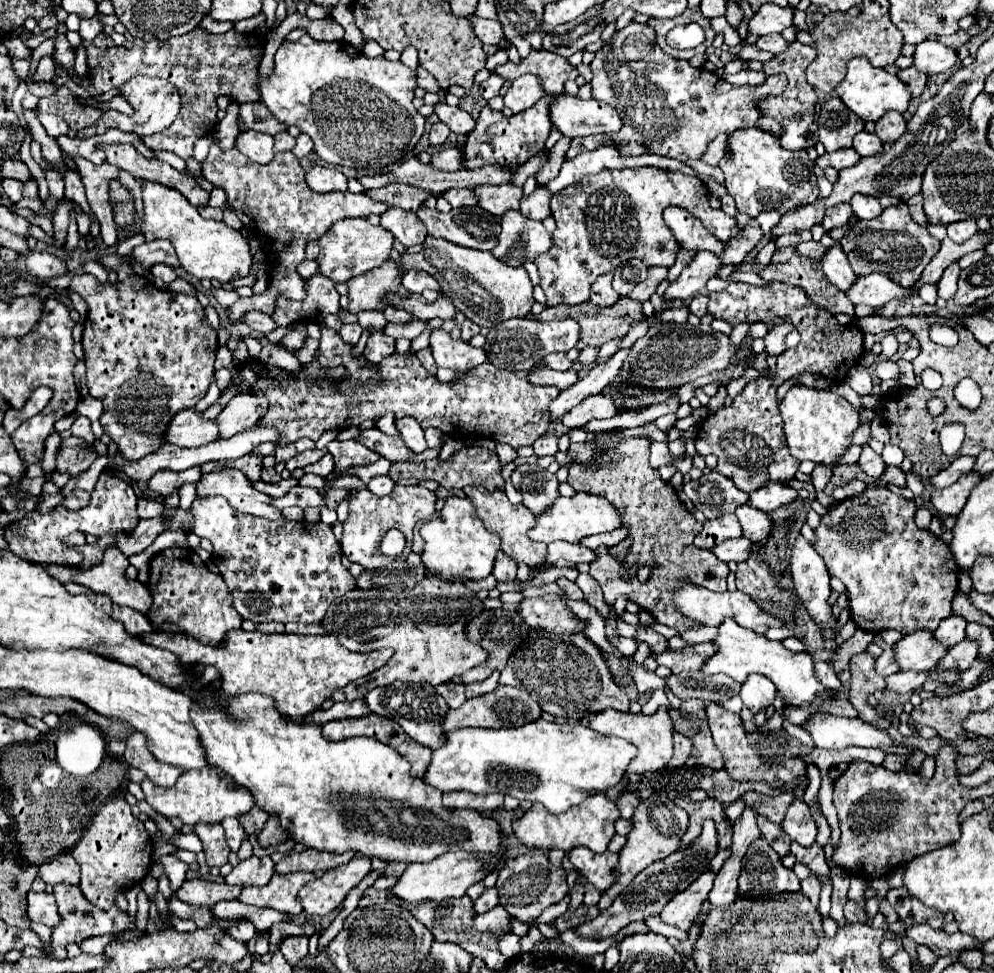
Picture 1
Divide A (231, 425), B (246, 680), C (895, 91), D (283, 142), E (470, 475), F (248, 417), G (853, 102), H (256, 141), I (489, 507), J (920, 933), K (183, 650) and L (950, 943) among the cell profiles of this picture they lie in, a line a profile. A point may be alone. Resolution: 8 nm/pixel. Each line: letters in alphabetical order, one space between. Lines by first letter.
A F
B K
C G
D
E
H
I
J L

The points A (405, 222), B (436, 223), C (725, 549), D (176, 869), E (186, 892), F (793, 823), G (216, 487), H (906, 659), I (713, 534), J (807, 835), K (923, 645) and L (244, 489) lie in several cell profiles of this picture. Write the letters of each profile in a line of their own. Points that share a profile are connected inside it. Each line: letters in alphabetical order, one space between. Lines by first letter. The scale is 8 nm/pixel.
A
B
C
D
E
F J
G L
H K
I

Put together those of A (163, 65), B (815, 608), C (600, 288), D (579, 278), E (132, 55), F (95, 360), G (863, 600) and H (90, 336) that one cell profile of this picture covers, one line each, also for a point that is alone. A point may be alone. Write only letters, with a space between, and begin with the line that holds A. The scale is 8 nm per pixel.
A E
B
C
D
F H
G

